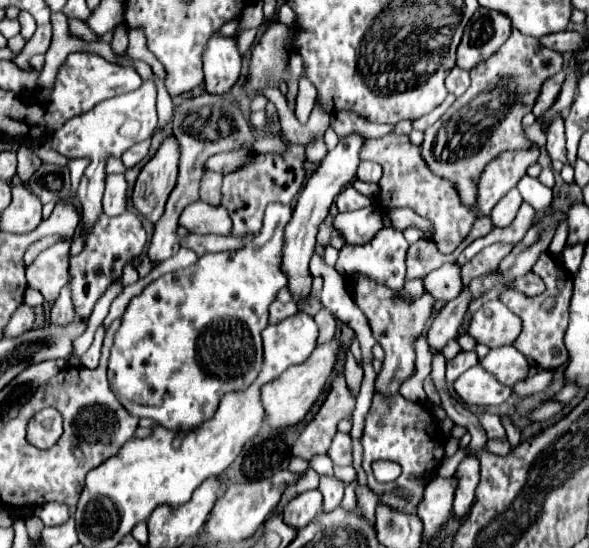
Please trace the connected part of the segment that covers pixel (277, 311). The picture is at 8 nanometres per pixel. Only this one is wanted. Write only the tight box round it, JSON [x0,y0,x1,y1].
[269,300,297,324]

